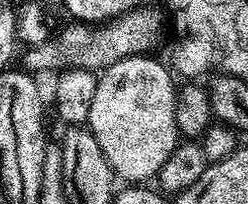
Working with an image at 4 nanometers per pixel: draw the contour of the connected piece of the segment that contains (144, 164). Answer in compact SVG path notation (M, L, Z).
M133 55L100 71L95 100L91 100L91 112L87 128L99 140L103 156L118 179L126 178L129 184L141 184L149 178L156 179L159 168L179 145L175 124L175 100L177 86L170 67L156 62L155 57Z

